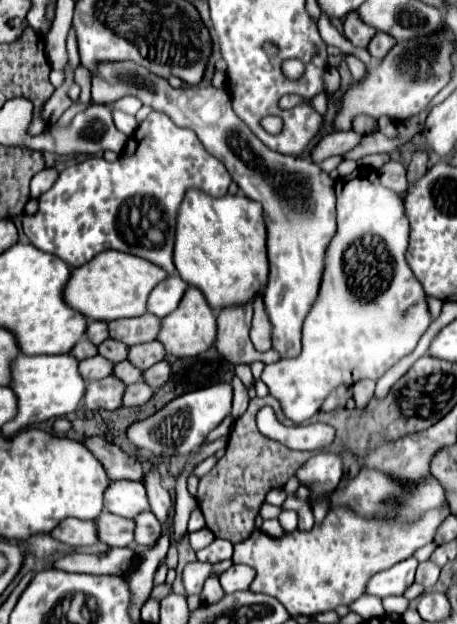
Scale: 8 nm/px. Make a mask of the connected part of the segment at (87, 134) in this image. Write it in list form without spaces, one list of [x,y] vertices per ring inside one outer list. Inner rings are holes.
[[[88,106],[82,112],[78,112],[74,116],[74,120],[64,128],[64,126],[48,126],[42,134],[38,136],[28,136],[28,134],[20,134],[18,142],[22,142],[24,146],[38,150],[38,152],[54,152],[54,154],[102,154],[106,150],[114,150],[114,152],[122,152],[124,144],[126,144],[128,136],[122,134],[114,122],[112,122],[112,110],[108,106]]]

